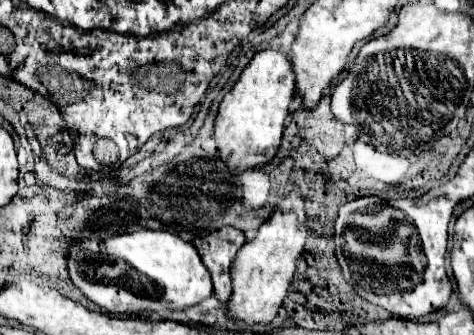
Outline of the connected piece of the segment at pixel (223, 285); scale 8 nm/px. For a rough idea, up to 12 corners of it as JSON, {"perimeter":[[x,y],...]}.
{"perimeter":[[224,226],[192,240],[220,304],[230,298],[230,264],[244,232]]}

